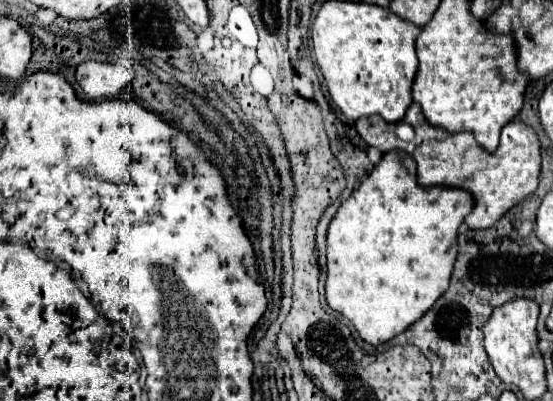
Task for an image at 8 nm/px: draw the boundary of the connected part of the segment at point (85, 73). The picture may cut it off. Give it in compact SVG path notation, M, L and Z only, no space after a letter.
M87 61L77 67L75 79L79 81L87 101L97 101L105 97L117 97L119 91L131 81L133 73L119 65Z

